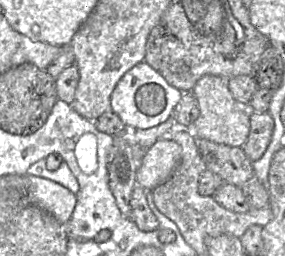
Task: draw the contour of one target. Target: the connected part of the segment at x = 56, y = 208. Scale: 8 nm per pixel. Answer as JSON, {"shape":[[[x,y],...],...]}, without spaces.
{"shape":[[[25,175],[25,195],[62,224],[70,220],[77,202],[76,195],[64,186],[32,175]]]}

